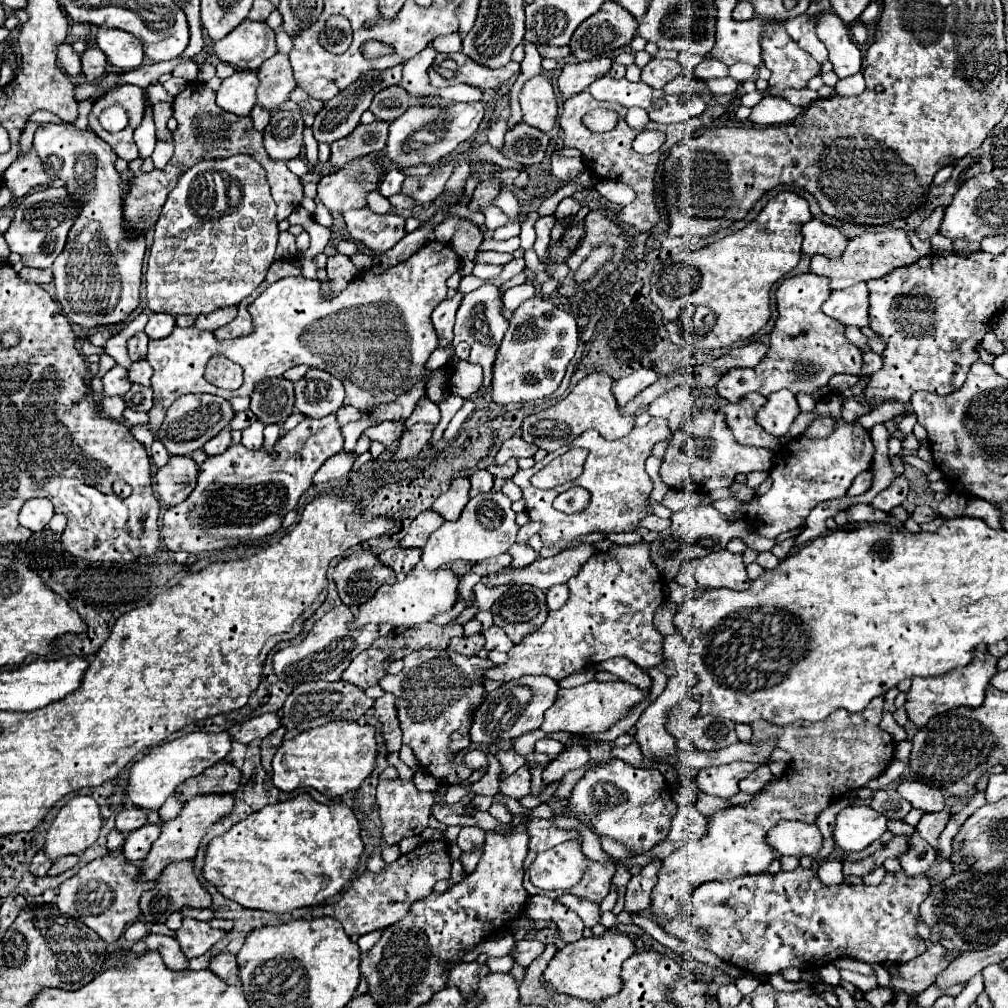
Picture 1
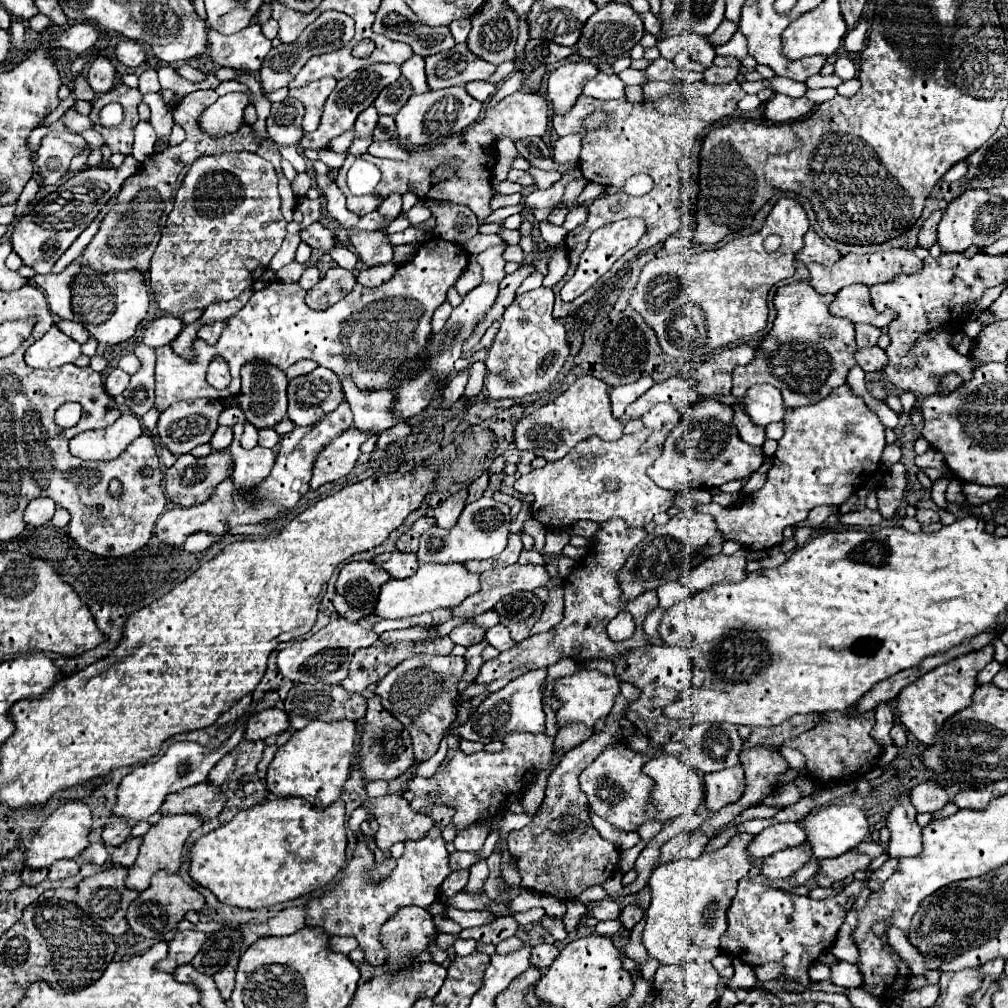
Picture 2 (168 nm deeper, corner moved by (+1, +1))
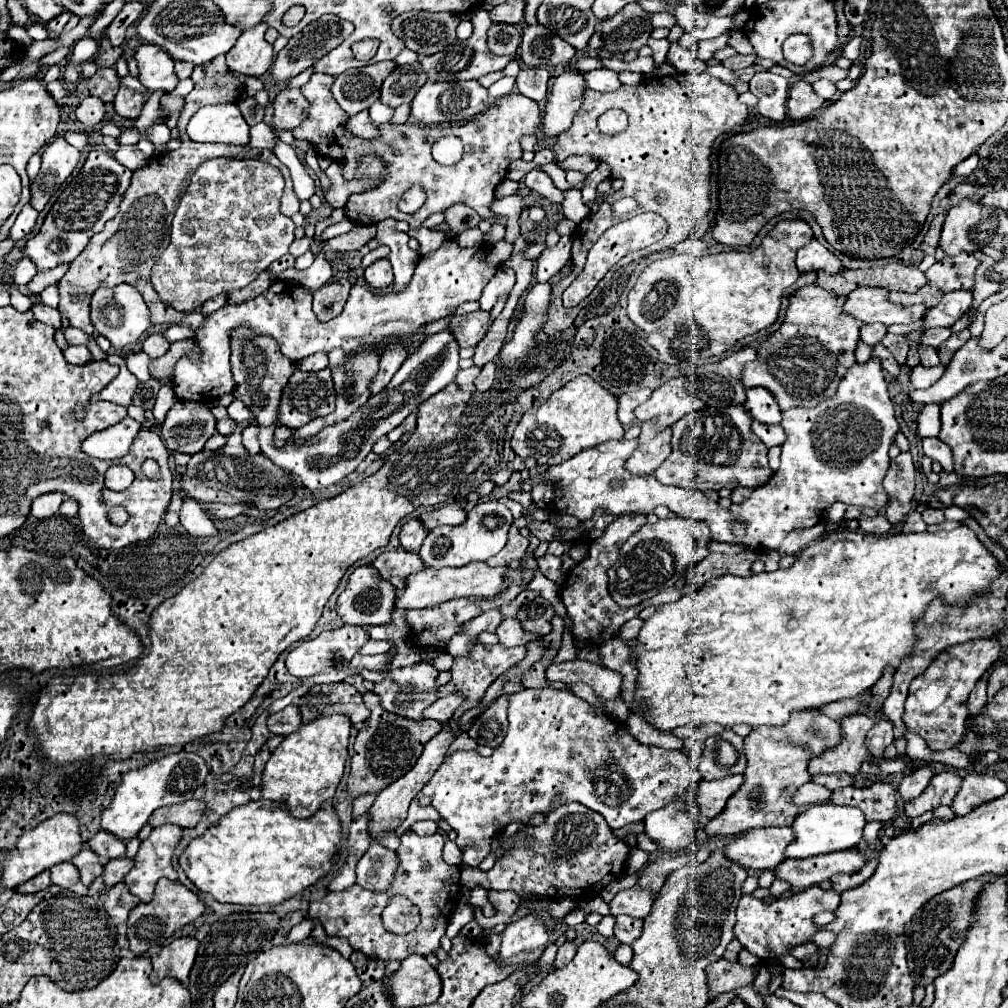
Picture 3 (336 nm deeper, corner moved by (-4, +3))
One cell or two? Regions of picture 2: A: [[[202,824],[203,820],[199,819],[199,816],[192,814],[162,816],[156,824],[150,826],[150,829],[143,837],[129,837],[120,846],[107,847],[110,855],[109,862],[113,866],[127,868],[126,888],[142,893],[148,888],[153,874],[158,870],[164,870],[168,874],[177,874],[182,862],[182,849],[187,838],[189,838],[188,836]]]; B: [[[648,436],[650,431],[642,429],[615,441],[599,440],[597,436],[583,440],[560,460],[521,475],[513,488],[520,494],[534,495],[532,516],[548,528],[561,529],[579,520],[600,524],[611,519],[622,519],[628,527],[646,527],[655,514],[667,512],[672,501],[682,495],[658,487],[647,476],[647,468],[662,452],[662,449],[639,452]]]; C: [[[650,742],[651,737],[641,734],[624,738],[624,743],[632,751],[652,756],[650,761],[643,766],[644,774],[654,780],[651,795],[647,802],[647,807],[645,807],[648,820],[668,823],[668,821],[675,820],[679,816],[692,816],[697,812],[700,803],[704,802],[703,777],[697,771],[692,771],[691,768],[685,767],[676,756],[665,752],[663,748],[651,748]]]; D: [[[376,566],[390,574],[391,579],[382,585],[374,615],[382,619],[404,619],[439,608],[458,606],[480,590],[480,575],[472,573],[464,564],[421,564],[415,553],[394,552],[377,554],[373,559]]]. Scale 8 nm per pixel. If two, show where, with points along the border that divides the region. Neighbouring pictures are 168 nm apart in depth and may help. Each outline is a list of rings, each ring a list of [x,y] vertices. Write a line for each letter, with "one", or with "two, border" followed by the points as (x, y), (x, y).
A: two, border (141, 838), (137, 856), (133, 864), (127, 868)
B: one
C: one
D: two, border (421, 564), (413, 574), (407, 577), (391, 578)

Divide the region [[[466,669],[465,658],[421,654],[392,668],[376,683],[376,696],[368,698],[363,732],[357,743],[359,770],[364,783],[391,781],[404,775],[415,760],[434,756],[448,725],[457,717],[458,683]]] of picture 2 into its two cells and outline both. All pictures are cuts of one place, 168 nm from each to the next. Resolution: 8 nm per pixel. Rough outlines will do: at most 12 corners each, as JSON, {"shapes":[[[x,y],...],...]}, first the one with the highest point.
{"shapes":[[[421,654],[376,683],[382,707],[434,756],[457,717],[464,657]],[[368,698],[357,756],[364,783],[415,762],[411,735]]]}

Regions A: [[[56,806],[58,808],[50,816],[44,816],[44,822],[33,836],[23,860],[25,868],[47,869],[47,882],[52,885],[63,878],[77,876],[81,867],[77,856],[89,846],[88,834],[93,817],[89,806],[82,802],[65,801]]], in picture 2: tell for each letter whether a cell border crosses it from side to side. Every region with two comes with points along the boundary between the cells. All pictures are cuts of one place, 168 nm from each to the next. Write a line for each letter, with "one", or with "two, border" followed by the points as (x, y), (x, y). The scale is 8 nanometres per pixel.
A: two, border (76, 859), (60, 858), (46, 868)

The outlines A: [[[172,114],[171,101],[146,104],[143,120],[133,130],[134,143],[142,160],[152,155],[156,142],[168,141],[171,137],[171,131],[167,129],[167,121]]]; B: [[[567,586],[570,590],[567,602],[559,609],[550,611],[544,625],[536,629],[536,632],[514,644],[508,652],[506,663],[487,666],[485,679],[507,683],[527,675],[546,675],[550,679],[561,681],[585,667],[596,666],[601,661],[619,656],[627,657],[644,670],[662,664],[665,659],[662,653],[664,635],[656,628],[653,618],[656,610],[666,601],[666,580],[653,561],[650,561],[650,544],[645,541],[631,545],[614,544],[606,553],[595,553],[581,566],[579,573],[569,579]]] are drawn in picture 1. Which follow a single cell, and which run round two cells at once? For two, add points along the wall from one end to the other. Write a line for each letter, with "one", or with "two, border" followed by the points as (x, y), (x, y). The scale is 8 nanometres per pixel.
A: two, border (152, 104), (152, 118), (156, 141)
B: one

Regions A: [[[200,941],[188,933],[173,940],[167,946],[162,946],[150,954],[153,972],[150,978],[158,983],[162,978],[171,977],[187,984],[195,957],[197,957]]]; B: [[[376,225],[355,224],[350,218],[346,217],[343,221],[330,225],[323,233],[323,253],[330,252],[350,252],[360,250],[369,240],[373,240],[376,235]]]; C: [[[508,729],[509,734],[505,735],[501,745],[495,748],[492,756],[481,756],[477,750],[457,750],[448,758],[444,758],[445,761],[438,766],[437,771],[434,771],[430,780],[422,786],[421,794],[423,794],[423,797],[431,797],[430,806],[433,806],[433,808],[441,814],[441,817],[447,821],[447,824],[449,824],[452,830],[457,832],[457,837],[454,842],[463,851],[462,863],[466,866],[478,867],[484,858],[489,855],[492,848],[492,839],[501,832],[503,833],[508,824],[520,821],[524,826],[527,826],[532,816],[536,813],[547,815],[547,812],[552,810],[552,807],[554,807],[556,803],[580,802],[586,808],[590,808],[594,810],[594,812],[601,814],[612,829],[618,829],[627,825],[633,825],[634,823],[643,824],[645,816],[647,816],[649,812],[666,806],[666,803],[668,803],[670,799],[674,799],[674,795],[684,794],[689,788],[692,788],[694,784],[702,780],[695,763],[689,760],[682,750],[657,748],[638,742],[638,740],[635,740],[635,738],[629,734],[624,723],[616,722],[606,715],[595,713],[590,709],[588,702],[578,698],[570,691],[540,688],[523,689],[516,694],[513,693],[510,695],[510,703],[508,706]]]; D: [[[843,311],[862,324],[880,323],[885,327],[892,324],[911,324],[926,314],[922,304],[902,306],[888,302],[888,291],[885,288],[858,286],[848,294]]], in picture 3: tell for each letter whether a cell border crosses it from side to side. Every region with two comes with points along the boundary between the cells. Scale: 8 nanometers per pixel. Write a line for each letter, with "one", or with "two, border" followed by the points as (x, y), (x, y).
A: one
B: two, border (356, 225), (349, 231), (331, 237), (324, 242)
C: one
D: one

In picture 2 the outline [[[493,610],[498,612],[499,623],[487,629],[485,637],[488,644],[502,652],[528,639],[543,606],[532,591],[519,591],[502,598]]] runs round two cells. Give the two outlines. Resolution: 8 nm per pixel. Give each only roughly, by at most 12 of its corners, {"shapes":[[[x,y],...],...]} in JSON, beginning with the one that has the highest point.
{"shapes":[[[532,591],[497,602],[499,624],[515,642],[529,637],[543,612]],[[499,623],[487,629],[488,644],[500,652],[517,644]]]}

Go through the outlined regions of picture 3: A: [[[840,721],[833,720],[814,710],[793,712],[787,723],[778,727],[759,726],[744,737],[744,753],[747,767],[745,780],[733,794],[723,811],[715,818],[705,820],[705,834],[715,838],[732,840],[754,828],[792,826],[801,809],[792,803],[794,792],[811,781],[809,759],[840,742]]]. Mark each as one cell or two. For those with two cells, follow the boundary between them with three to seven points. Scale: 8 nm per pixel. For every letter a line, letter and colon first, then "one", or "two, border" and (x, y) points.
A: one

